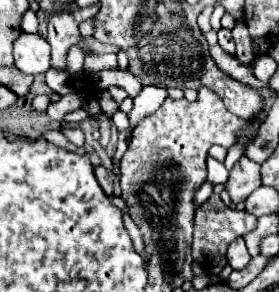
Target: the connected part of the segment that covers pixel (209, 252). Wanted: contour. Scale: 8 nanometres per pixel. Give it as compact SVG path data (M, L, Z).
M212 194L198 210L196 210L196 224L194 224L194 242L192 242L192 256L194 262L200 266L212 266L216 256L224 256L228 244L236 238L236 236L244 236L250 230L254 230L258 224L258 218L248 214L246 210L236 210L230 208L222 202L220 194Z

